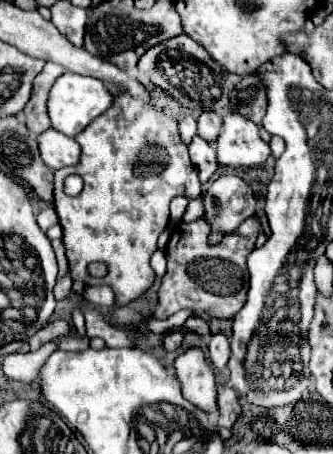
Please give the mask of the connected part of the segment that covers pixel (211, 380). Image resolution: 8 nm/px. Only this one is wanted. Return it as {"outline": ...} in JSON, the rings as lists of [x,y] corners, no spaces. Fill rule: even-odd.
{"outline":[[[189,348],[175,360],[177,378],[181,380],[183,396],[205,412],[217,410],[215,372],[201,348]]]}

